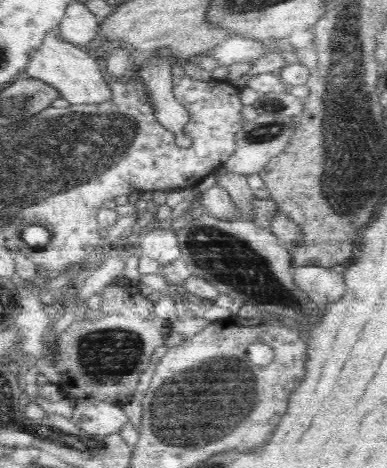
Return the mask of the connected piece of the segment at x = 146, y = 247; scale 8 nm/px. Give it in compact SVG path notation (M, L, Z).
M158 225L142 238L140 250L144 256L157 260L161 266L181 257L177 234L172 228L164 225Z

